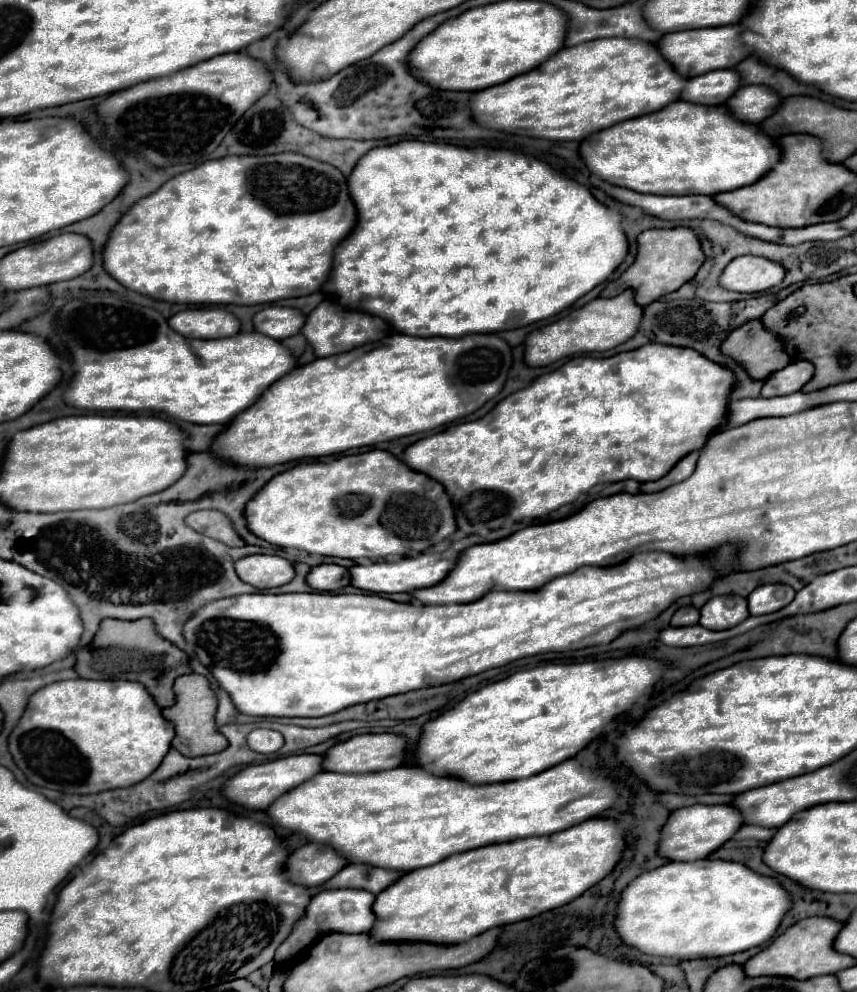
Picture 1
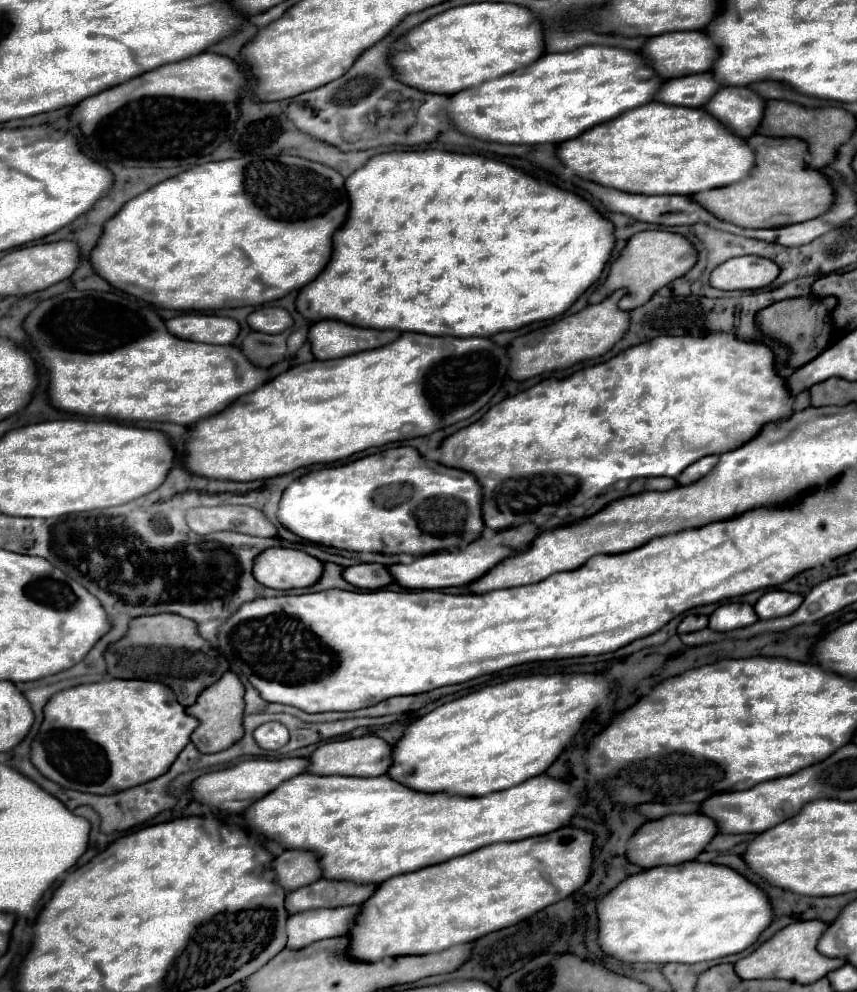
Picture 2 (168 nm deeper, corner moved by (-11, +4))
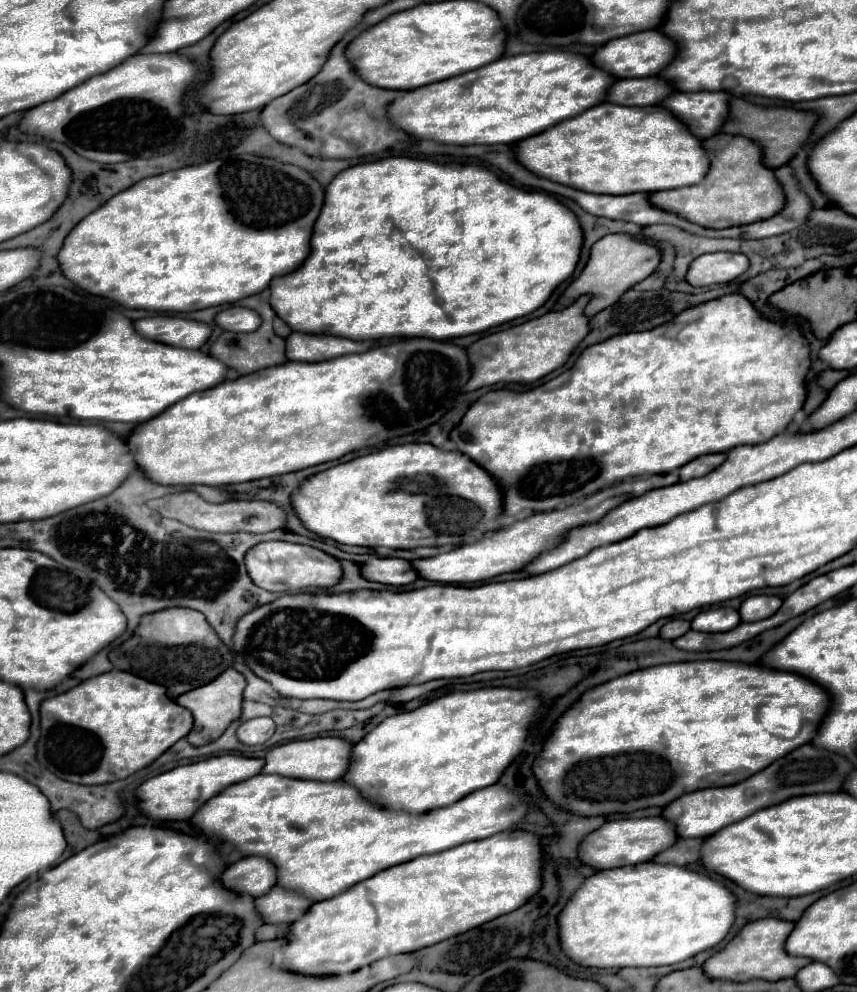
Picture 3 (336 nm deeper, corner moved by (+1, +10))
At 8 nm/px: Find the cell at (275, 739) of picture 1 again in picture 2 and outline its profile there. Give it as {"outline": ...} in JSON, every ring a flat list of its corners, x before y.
{"outline":[[264,723,254,731,254,739,262,749,276,751,290,741,290,733,282,723]]}

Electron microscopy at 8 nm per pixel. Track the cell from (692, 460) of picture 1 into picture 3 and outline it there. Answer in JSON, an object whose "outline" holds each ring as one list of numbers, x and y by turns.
{"outline":[[714,453,714,455,696,457,696,459,692,459,690,463,682,465,678,469,680,479,682,481,688,481,688,479,698,477,698,475,708,475,710,471,714,471,716,467,720,467,720,463,724,463,724,459,726,459,726,453]]}

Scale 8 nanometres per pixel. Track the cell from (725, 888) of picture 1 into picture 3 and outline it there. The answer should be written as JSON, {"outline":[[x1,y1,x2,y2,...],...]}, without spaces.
{"outline":[[638,863,632,867,618,867,598,871,588,877,558,913,558,941,564,955,582,967,660,967,694,957,700,951,718,945,734,923,736,899,718,881,688,871,678,865]]}

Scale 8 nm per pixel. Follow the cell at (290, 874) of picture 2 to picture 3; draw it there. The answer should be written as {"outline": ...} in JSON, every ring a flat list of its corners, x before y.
{"outline":[[244,857,228,865,222,871,220,881,226,889,256,899,276,885,276,869,264,857]]}

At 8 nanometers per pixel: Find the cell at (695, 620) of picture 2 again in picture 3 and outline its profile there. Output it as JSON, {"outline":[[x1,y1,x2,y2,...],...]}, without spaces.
{"outline":[[670,619,670,621,660,629,660,639,674,641,674,639,678,639,680,635,684,635,688,629,690,629,690,623,688,623,688,621,684,621,684,619]]}

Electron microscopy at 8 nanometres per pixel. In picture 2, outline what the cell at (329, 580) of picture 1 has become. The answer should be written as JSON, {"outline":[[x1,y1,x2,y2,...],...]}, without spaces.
{"outline":[[352,565,352,567,346,567,342,571,342,577,358,587,358,589,380,589,388,583,392,583,392,577,390,573,386,571,384,565]]}

